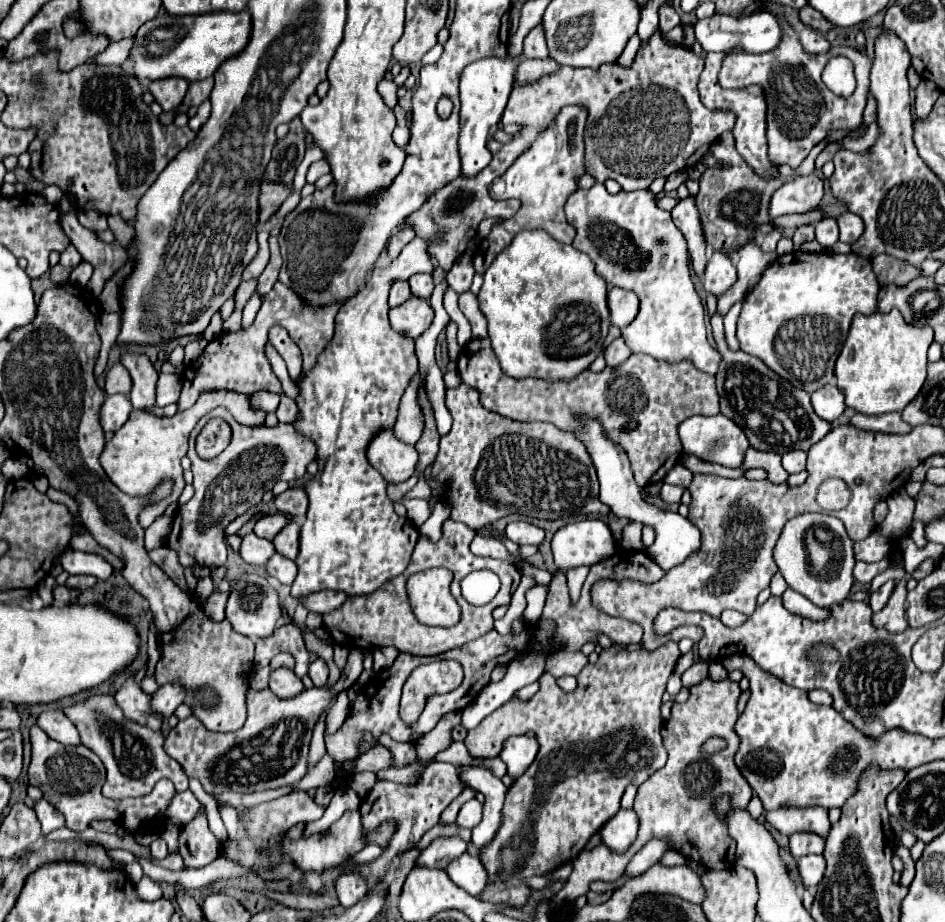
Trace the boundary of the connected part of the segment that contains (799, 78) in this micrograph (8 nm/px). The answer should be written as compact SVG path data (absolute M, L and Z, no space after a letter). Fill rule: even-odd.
M776 16L780 18L780 24L784 24L784 40L780 40L780 44L772 50L772 52L764 52L764 54L746 54L746 52L732 52L724 58L722 70L718 74L718 82L724 88L746 88L752 84L762 86L764 90L764 98L768 104L768 112L766 112L766 122L768 122L768 154L770 160L774 164L788 164L790 168L798 168L802 164L802 160L808 156L808 152L826 138L828 130L854 130L856 126L860 126L862 122L862 112L866 106L866 96L868 96L868 86L870 86L870 70L872 70L872 60L866 54L860 54L854 48L848 46L840 46L840 48L830 48L830 52L826 54L808 54L804 52L804 48L800 46L800 40L796 38L796 32L792 30L792 26L786 22L784 16ZM834 56L846 56L852 58L852 64L856 68L856 80L858 80L858 88L850 98L840 98L836 94L832 94L826 84L822 82L822 70L828 64L830 58Z

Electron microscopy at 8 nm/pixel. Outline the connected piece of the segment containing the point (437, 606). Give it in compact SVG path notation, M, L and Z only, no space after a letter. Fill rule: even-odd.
M434 568L410 576L408 596L420 622L450 627L460 620L461 609L450 590L452 578L452 572L446 568Z

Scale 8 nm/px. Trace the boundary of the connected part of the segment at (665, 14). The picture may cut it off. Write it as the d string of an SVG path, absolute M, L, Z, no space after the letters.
M664 4L660 8L660 30L662 32L670 32L674 26L680 24L680 16L676 14L674 8L670 8L668 4Z

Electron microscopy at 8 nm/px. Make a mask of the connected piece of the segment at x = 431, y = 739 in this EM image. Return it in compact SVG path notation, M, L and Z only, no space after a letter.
M460 712L444 714L444 718L440 718L440 722L416 742L418 756L422 760L428 760L428 758L434 758L440 750L446 750L452 744L450 730L458 724L460 724Z

